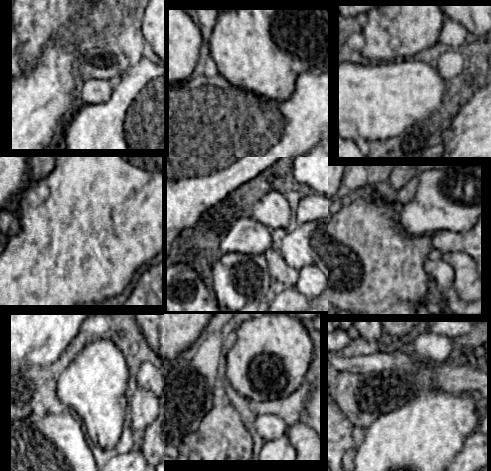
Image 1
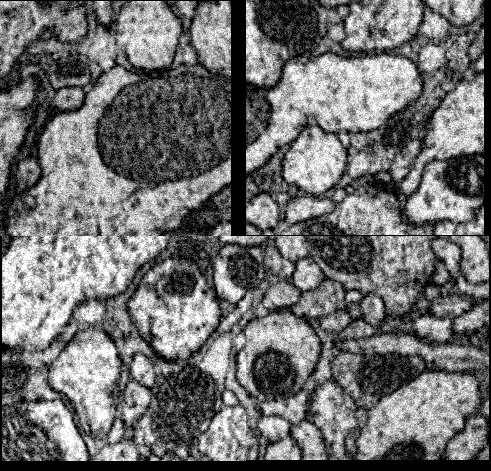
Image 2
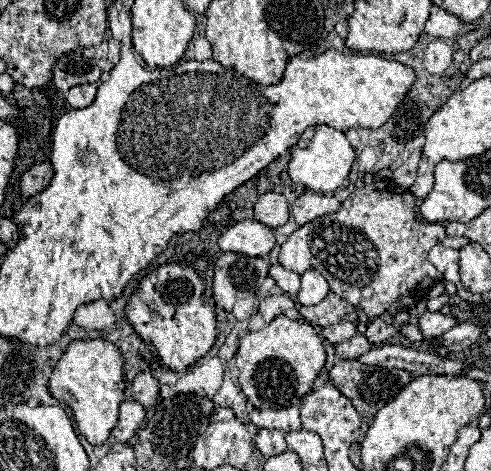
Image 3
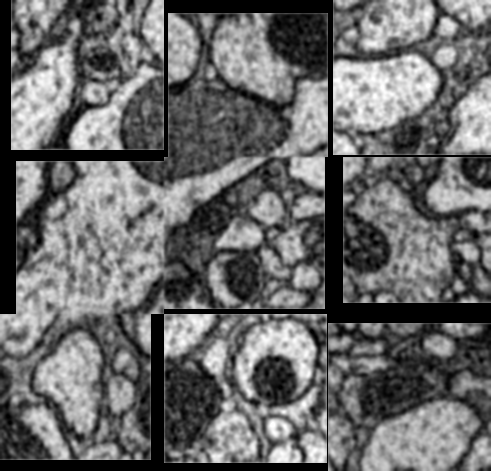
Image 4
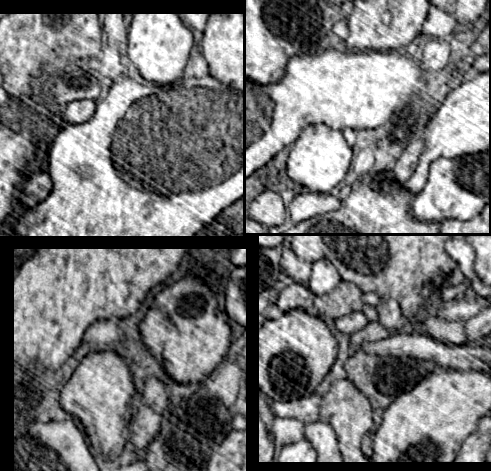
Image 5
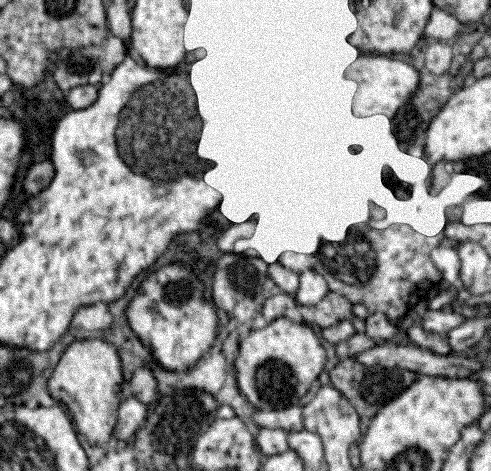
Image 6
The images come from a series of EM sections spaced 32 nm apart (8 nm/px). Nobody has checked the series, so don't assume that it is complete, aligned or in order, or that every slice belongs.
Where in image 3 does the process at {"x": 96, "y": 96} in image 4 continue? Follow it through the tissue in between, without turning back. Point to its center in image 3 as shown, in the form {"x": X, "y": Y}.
{"x": 83, "y": 96}

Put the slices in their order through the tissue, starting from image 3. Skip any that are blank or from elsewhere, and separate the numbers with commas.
3, 6, 5, 2, 1, 4

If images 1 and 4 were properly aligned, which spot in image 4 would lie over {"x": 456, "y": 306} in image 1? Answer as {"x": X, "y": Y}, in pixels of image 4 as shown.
{"x": 482, "y": 286}

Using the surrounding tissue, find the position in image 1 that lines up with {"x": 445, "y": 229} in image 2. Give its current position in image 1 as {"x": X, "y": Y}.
{"x": 443, "y": 238}

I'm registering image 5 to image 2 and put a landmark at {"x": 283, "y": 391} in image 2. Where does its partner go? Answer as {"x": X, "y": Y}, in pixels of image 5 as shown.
{"x": 298, "y": 392}

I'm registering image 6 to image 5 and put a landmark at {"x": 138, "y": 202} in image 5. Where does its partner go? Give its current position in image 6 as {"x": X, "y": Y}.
{"x": 141, "y": 188}

